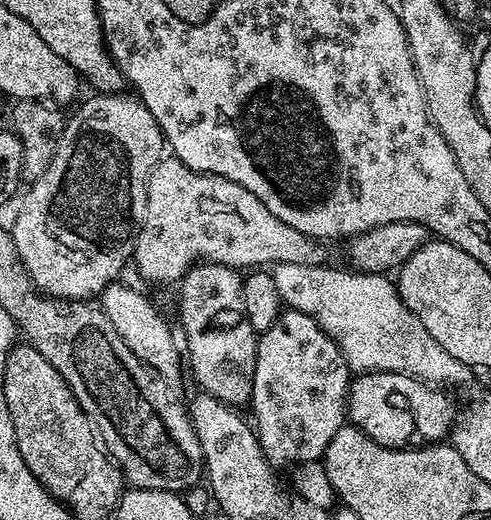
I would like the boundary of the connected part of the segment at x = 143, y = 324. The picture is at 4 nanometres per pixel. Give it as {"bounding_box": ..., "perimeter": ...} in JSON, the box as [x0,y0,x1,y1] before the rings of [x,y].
{"bounding_box":[100,280,184,380],"perimeter":[[[115,280],[103,288],[100,295],[100,305],[103,312],[108,316],[108,320],[112,320],[116,332],[120,332],[124,344],[128,344],[128,348],[132,348],[134,355],[150,367],[159,378],[173,380],[181,372],[182,366],[184,370],[184,358],[180,353],[180,342],[179,339],[178,342],[174,339],[169,324],[162,319],[161,312],[154,307],[151,298],[149,293],[134,292],[124,283]]]}

